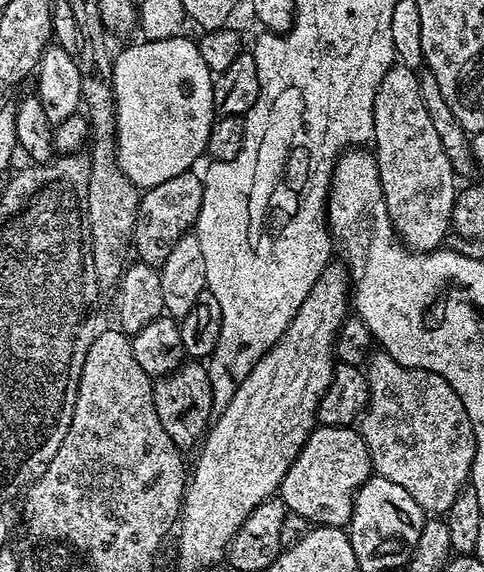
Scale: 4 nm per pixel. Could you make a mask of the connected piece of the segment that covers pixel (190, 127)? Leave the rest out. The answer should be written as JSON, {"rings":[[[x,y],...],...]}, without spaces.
{"rings":[[[232,27],[223,29],[214,29],[203,34],[204,38],[200,41],[199,47],[185,35],[177,35],[167,37],[162,40],[149,41],[141,40],[142,43],[136,43],[120,50],[113,58],[114,67],[114,95],[116,105],[116,154],[118,155],[119,166],[122,171],[126,172],[126,177],[131,182],[135,183],[139,189],[152,188],[159,183],[166,183],[169,179],[174,179],[175,176],[189,172],[193,165],[200,157],[207,152],[210,131],[212,130],[212,122],[215,121],[216,112],[213,107],[213,83],[214,74],[226,71],[226,67],[230,67],[230,63],[234,63],[234,59],[242,51],[240,45],[240,37],[232,30]]]}

